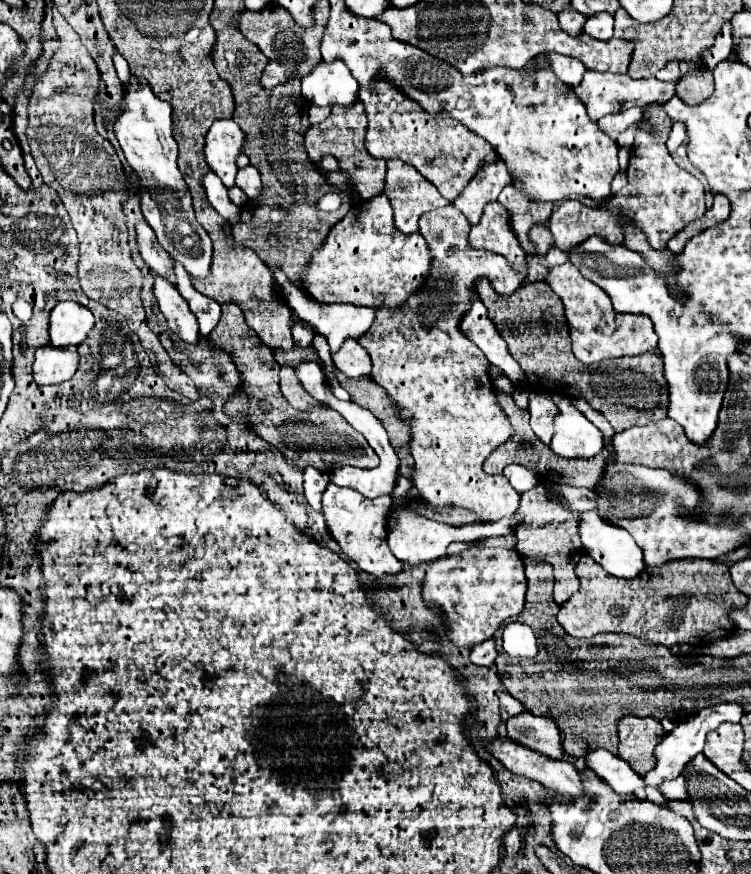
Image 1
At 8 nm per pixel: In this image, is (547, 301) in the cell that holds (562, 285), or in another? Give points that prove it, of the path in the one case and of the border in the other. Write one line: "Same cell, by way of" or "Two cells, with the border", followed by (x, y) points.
Two cells, with the border (546, 286), (551, 287), (553, 292), (563, 301), (573, 354), (583, 364), (597, 364)

